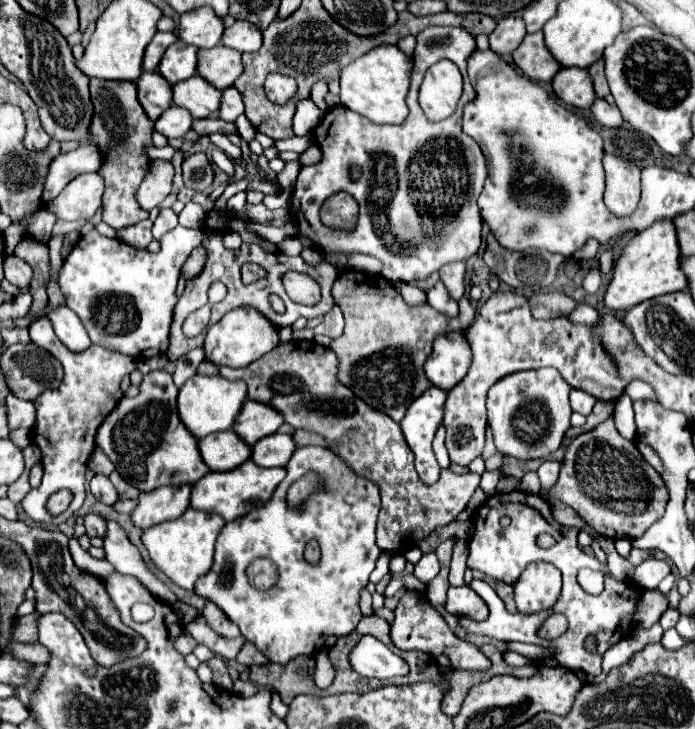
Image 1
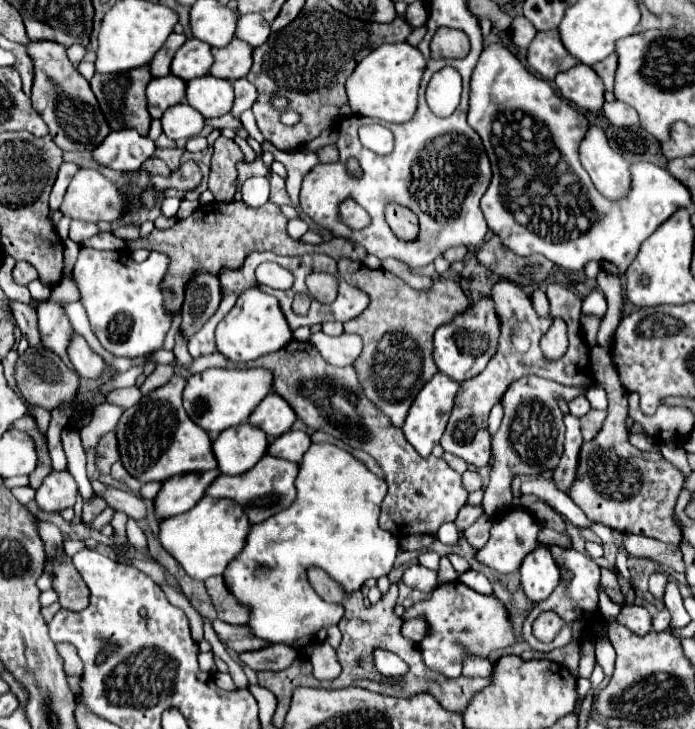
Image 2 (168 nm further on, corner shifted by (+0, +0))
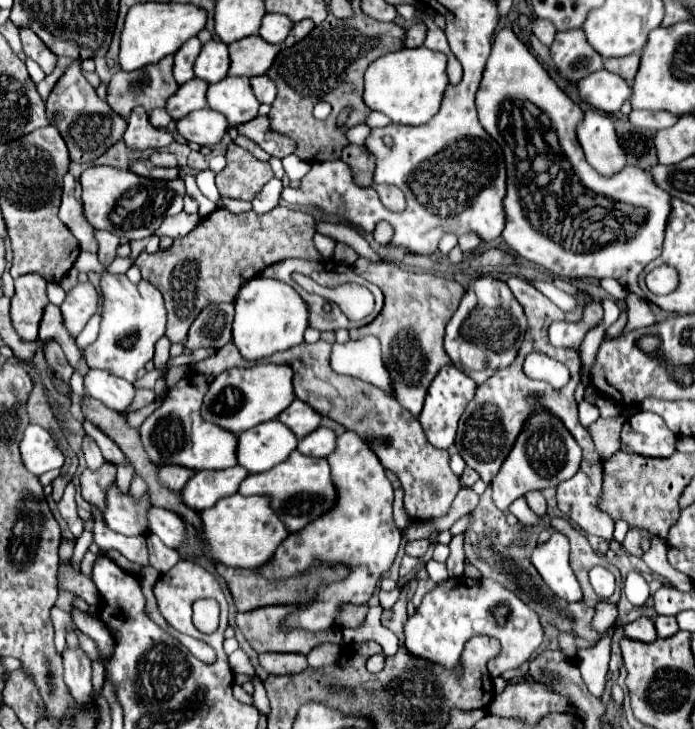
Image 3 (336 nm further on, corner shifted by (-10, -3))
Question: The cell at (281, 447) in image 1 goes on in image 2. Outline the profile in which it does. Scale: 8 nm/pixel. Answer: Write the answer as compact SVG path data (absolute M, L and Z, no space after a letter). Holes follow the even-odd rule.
M289 430L281 438L275 438L269 444L269 454L277 458L285 458L291 462L301 462L303 454L311 446L311 434L305 430Z

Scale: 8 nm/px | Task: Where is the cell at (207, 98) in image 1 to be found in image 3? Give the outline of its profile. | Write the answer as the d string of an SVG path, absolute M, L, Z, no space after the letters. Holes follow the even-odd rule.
M225 77L223 81L209 85L207 105L213 111L223 113L231 125L251 121L259 109L247 77Z

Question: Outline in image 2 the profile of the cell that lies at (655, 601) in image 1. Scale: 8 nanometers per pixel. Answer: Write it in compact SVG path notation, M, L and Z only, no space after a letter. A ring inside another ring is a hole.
M625 606L617 616L617 622L627 626L637 636L645 636L651 630L651 616L643 606Z

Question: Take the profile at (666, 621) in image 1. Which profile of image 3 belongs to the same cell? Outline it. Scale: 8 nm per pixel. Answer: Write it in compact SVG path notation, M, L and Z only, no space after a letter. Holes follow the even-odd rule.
M659 615L655 619L655 629L657 629L659 637L669 637L669 635L675 635L679 631L675 617L667 617L667 615Z

